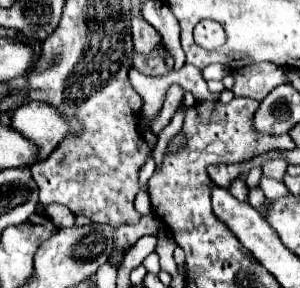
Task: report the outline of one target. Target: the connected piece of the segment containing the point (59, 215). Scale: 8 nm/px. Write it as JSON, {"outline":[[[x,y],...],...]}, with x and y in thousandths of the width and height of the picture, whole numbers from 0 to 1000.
{"outline":[[[173,705],[147,726],[147,740],[160,747],[160,760],[200,795],[200,788],[240,788],[247,781],[247,740],[220,719],[220,712],[193,712]]]}

